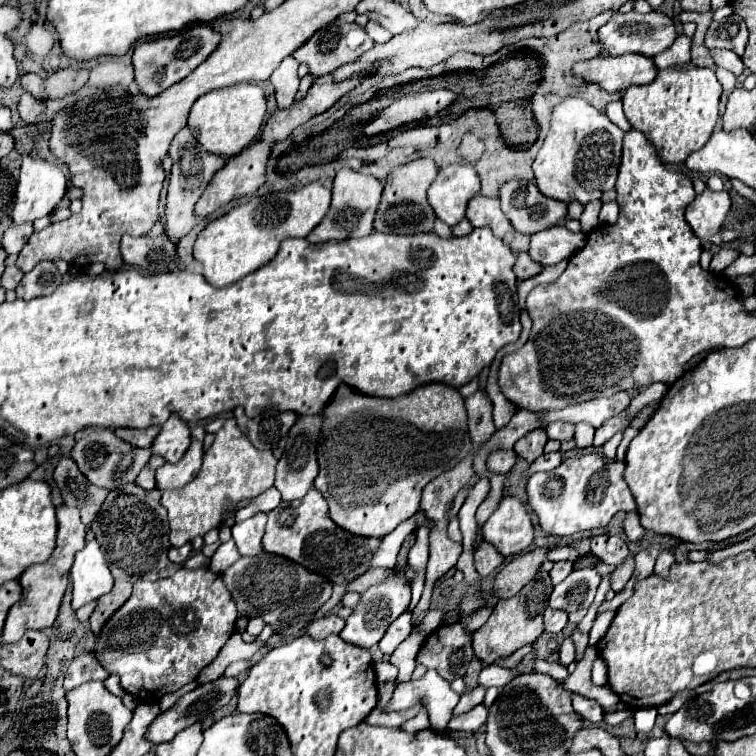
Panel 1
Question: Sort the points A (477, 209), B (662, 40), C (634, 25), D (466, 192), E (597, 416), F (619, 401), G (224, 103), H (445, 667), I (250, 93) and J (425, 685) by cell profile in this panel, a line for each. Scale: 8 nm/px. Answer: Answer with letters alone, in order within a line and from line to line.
A
B C
D
E F
G I
H
J

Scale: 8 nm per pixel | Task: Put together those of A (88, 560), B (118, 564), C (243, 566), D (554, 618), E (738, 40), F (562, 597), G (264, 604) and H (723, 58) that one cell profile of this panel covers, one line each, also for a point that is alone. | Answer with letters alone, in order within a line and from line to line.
A
B
C G
D
E
F
H

